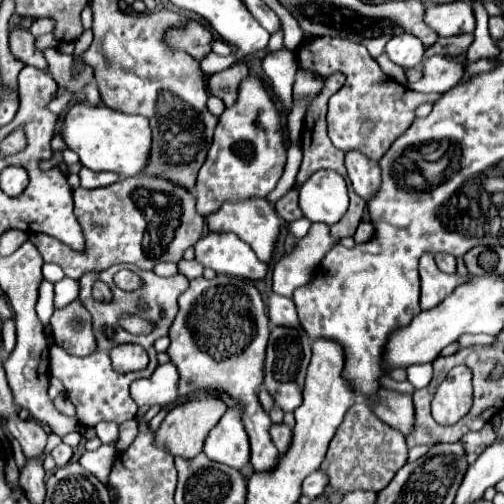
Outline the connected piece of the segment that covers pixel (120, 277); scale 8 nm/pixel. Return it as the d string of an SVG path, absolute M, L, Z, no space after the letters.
M120 270L116 276L114 276L114 282L120 286L120 288L124 288L124 290L136 290L138 288L138 282L140 278L132 272L132 270Z

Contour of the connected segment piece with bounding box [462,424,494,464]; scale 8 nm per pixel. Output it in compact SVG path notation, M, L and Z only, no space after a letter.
M486 424L482 430L466 434L466 436L462 438L462 442L464 442L466 454L468 454L468 462L472 464L472 462L478 458L478 454L482 454L484 448L494 442L494 428L492 428L490 424Z

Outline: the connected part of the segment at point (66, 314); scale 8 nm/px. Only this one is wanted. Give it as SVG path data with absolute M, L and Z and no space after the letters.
M80 300L64 308L55 309L50 319L54 342L72 356L88 356L94 352L96 342L92 334L92 320Z

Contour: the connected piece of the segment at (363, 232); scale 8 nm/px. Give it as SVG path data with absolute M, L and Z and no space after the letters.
M362 220L362 222L358 224L358 228L356 228L354 240L356 240L358 244L360 244L360 242L368 242L368 240L372 238L372 232L374 232L372 224L370 224L370 222L366 222L366 220Z

